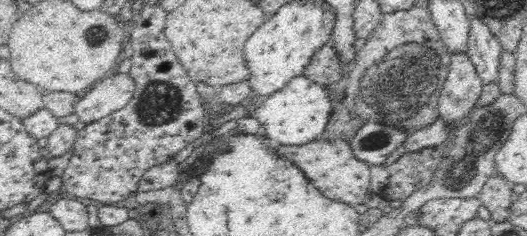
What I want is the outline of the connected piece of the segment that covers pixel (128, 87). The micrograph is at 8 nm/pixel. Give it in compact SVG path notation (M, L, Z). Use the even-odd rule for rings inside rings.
M112 72L111 75L98 82L97 85L94 85L93 89L88 90L84 95L78 97L72 107L72 113L77 115L78 121L85 123L85 125L89 125L125 107L131 97L133 97L134 91L135 80L129 76L129 73Z

